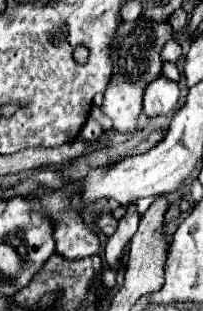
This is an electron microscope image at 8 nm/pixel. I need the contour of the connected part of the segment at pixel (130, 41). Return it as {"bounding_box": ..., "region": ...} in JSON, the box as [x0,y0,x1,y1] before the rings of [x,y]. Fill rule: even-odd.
{"bounding_box":[102,19,172,133],"region":[[[138,19],[134,23],[122,21],[114,33],[112,39],[112,79],[106,85],[104,101],[102,101],[102,113],[108,115],[114,121],[114,129],[120,133],[132,133],[138,121],[138,115],[142,113],[142,95],[150,81],[154,81],[160,75],[162,61],[160,51],[164,43],[172,39],[172,27],[168,21],[154,23],[148,19]]]}

